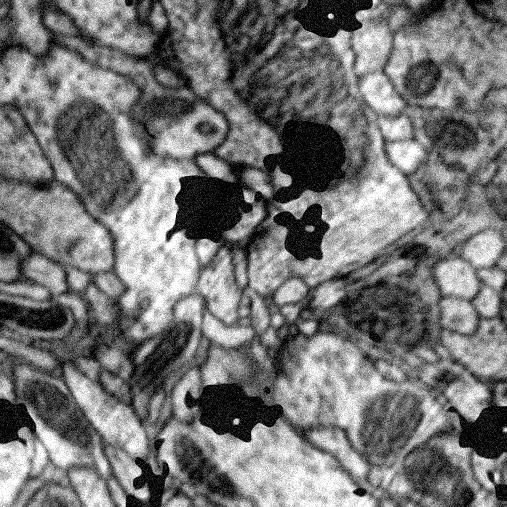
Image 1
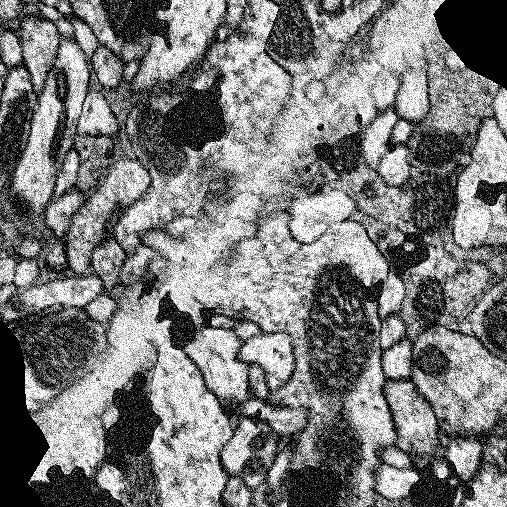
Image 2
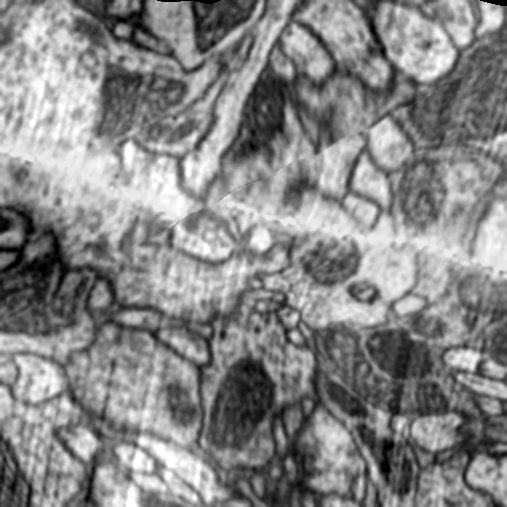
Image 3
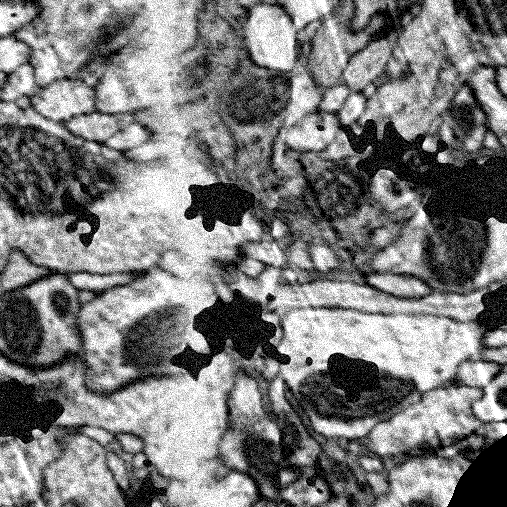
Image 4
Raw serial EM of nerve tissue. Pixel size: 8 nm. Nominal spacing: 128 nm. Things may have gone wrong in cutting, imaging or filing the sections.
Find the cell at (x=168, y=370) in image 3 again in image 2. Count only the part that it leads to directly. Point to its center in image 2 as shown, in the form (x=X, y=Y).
(x=123, y=183)

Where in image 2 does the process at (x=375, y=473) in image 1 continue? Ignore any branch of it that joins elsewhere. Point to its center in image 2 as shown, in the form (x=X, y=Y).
(x=287, y=17)

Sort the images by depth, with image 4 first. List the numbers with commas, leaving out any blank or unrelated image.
4, 1, 2, 3

